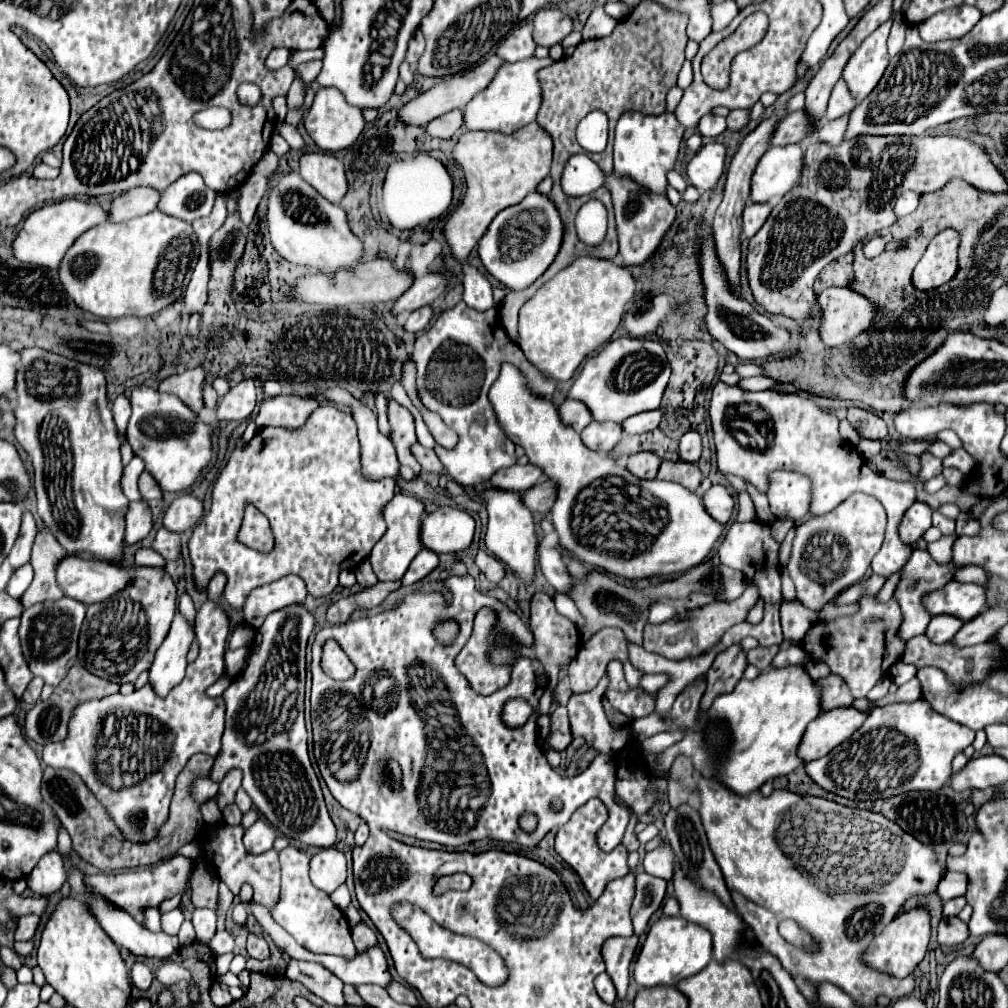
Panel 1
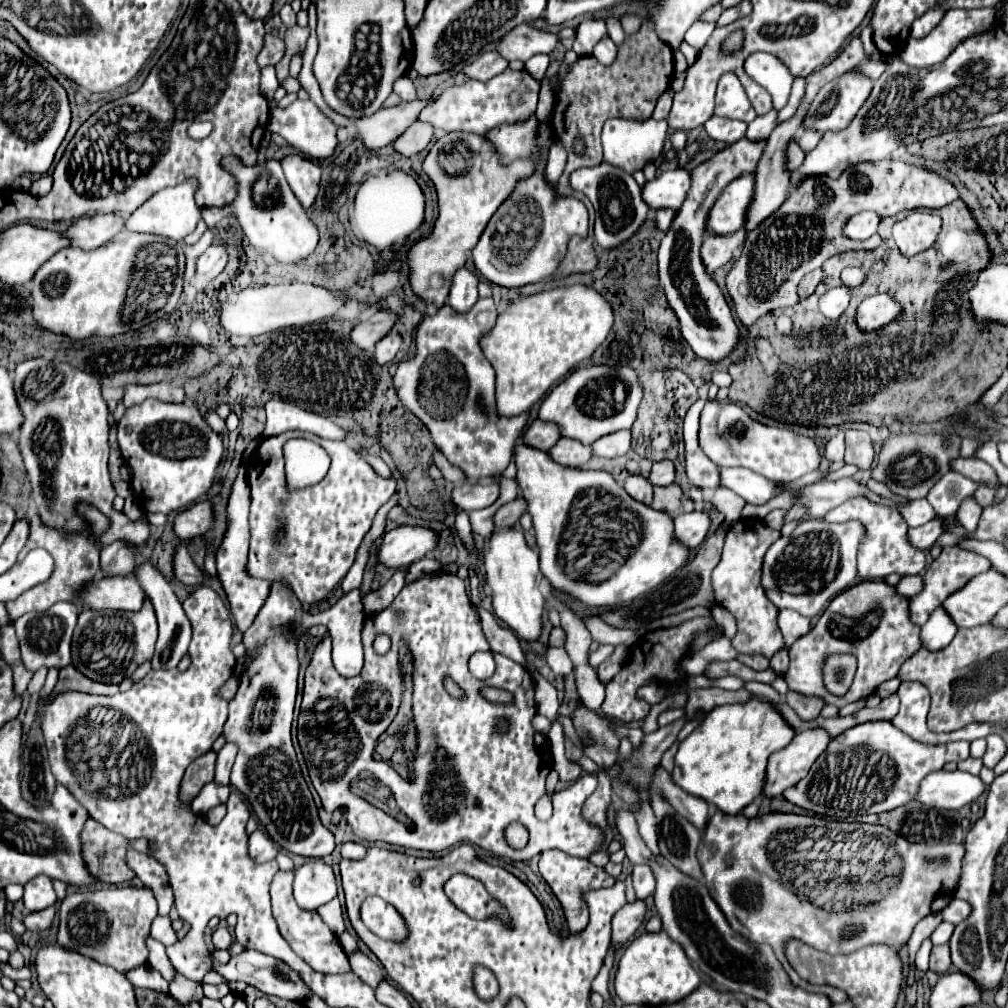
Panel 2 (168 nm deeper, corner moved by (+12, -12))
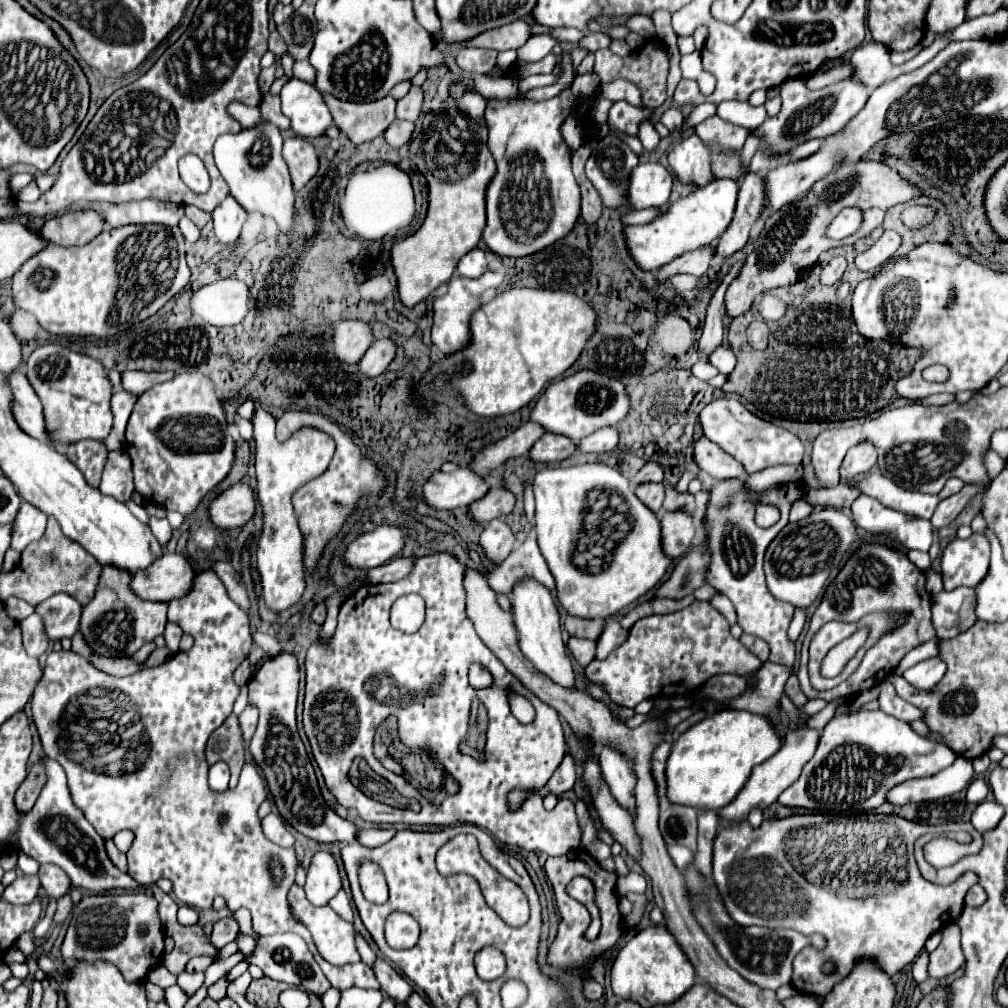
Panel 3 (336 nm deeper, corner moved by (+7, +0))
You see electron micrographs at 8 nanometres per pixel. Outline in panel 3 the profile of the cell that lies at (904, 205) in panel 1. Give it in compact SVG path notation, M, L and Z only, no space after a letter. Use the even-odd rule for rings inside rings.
M847 207L843 209L827 227L827 237L829 239L845 239L849 235L853 235L861 225L861 211Z

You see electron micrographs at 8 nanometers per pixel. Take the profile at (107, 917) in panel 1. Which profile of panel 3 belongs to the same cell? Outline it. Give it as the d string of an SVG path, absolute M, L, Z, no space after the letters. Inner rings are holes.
M159 965L153 973L149 973L149 977L147 977L147 981L151 981L151 983L155 983L155 985L159 985L161 989L165 989L165 987L171 987L171 985L175 985L175 981L177 981L177 977L175 975L171 975L163 965Z

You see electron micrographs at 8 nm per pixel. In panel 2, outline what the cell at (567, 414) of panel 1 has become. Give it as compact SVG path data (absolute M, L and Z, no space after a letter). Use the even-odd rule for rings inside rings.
M536 419L536 421L528 427L528 431L522 435L522 441L526 441L526 445L532 445L532 447L536 447L536 449L550 451L560 437L562 437L562 433L560 433L560 429L558 429L556 423Z

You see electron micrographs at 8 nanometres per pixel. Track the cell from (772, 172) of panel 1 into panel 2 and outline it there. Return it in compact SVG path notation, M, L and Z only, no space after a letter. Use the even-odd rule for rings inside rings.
M754 173L734 179L718 197L708 219L708 231L720 235L738 231L746 221L750 203L754 199L754 187Z

